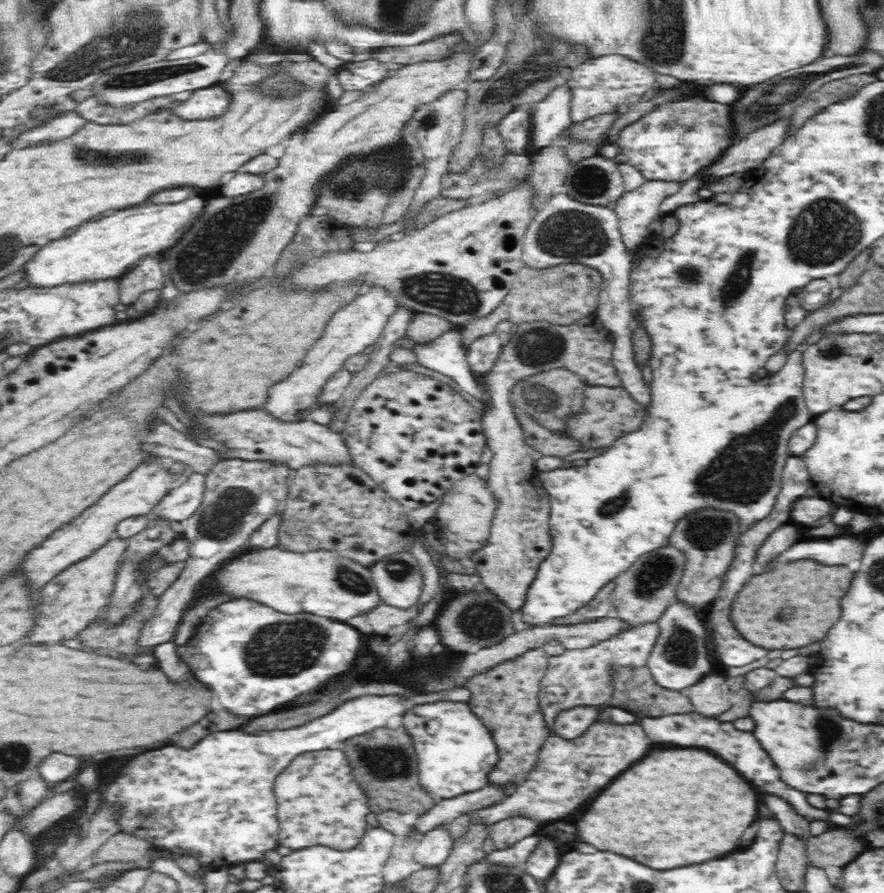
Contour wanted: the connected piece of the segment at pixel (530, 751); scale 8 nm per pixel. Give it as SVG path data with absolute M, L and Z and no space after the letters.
M536 648L516 660L494 666L484 674L476 674L467 683L466 688L472 695L468 704L472 712L490 728L499 749L500 762L488 776L490 783L522 784L538 760L538 753L549 736L538 709L538 692L541 678L548 668L548 658L543 648Z

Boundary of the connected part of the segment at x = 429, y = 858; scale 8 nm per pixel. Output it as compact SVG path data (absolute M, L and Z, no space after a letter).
M447 827L436 828L419 837L412 860L425 867L437 867L444 864L453 848Z

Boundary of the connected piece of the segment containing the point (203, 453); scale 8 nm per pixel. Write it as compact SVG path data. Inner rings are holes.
M158 423L153 430L154 436L150 438L150 442L160 443L158 448L154 448L158 456L182 461L188 464L194 473L206 476L218 462L224 459L220 452L198 445L192 437L172 429L168 423L164 425Z

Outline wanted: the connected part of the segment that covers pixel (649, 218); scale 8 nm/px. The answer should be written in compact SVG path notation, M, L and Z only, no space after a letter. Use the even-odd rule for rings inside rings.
M650 180L636 190L626 191L614 206L619 219L619 230L624 245L629 250L640 246L649 235L652 222L660 222L663 214L660 204L680 189L678 182Z

